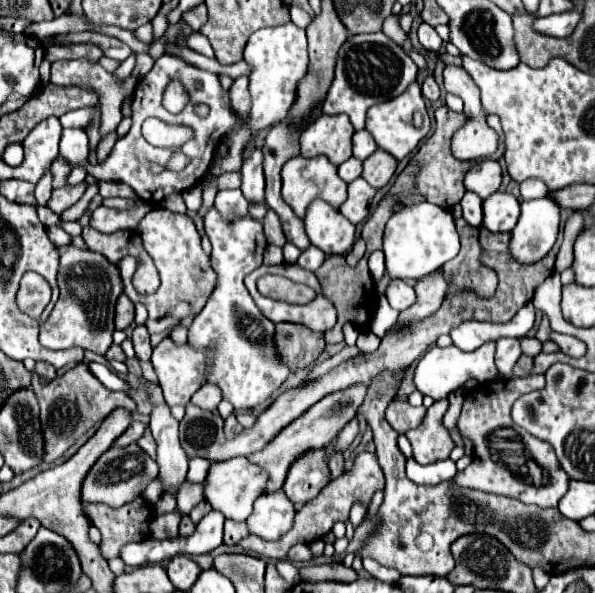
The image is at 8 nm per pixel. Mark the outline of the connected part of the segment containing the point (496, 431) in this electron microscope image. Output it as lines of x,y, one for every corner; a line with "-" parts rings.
543,375
513,377
503,381
489,381
465,393
463,411
459,417
459,433
475,443
475,455
471,465
455,475
455,483
461,487
473,487
479,491
505,495
523,503
539,507
557,507
559,499
567,491
569,477
561,471
555,451
549,443
529,435
525,429
511,421
513,403
535,389
545,385

